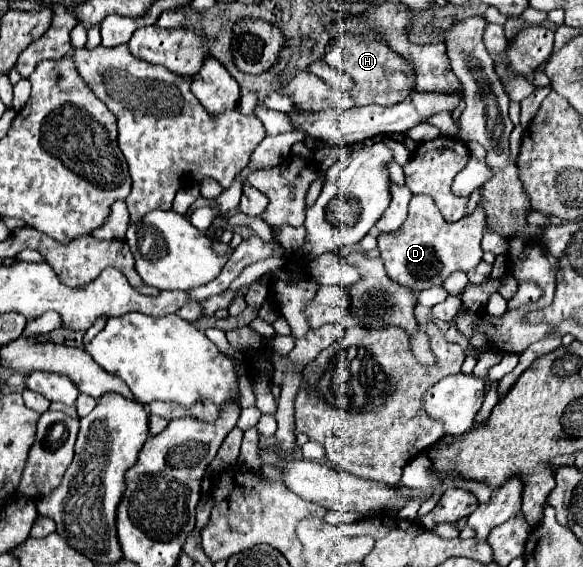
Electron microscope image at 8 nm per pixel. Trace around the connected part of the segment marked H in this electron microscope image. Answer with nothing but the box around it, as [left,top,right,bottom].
[325,33,415,105]

